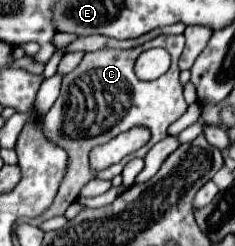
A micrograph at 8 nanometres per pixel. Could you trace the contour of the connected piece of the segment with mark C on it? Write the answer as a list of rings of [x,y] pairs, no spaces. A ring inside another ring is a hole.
[[[158,36],[144,46],[138,46],[134,50],[98,50],[84,54],[82,62],[62,78],[60,96],[50,108],[50,112],[44,116],[44,136],[54,142],[56,146],[64,148],[68,152],[68,164],[64,180],[54,196],[54,202],[50,208],[40,217],[34,219],[34,226],[39,226],[46,218],[64,214],[64,210],[78,198],[80,190],[92,180],[92,178],[104,178],[112,180],[116,174],[122,172],[128,160],[132,158],[144,158],[146,152],[166,138],[166,130],[172,122],[176,122],[186,112],[186,102],[182,96],[180,86],[180,68],[178,58],[184,50],[184,36]],[[150,48],[164,48],[172,56],[172,66],[166,74],[152,82],[138,80],[134,74],[134,62],[140,56],[140,52]],[[134,126],[146,126],[150,130],[150,140],[144,148],[124,158],[124,162],[118,162],[106,170],[92,170],[88,162],[88,154],[94,146],[100,146],[104,142],[110,142],[114,136],[134,128]]]

